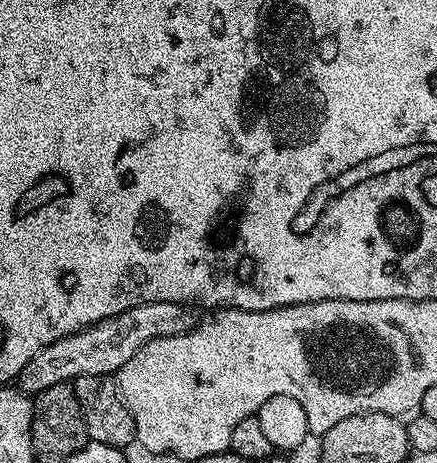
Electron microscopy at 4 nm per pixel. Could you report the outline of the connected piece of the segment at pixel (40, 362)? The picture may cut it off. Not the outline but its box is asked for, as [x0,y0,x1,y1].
[17,302,197,394]

